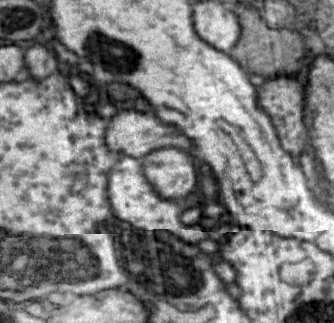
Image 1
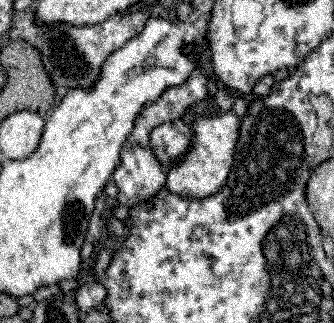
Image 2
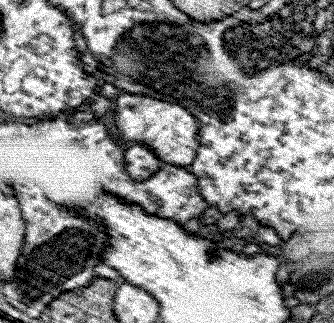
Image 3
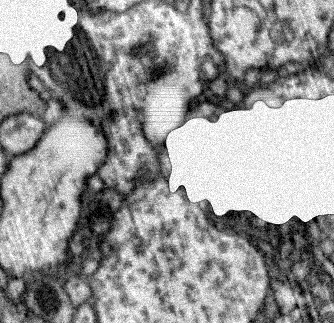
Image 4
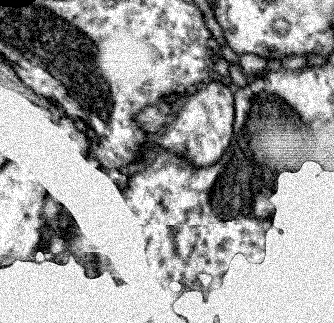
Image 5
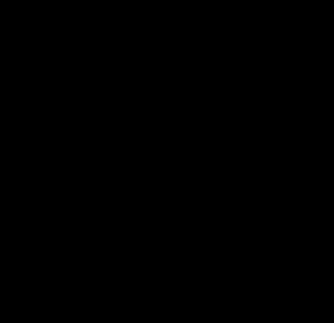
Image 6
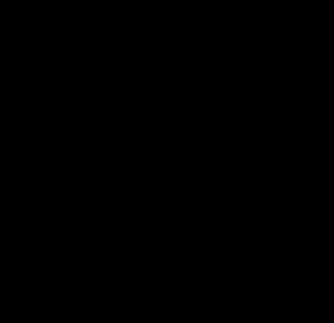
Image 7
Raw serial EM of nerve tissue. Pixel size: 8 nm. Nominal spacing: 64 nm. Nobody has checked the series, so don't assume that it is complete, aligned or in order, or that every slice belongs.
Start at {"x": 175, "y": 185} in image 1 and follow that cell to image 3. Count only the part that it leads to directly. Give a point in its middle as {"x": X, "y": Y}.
{"x": 140, "y": 162}

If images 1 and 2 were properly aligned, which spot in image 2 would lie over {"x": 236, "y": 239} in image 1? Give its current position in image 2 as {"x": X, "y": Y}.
{"x": 229, "y": 87}

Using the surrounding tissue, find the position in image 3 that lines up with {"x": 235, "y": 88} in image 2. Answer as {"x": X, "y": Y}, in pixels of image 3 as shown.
{"x": 95, "y": 92}

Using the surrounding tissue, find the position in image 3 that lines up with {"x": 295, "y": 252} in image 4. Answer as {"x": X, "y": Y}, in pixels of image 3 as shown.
{"x": 261, "y": 36}

